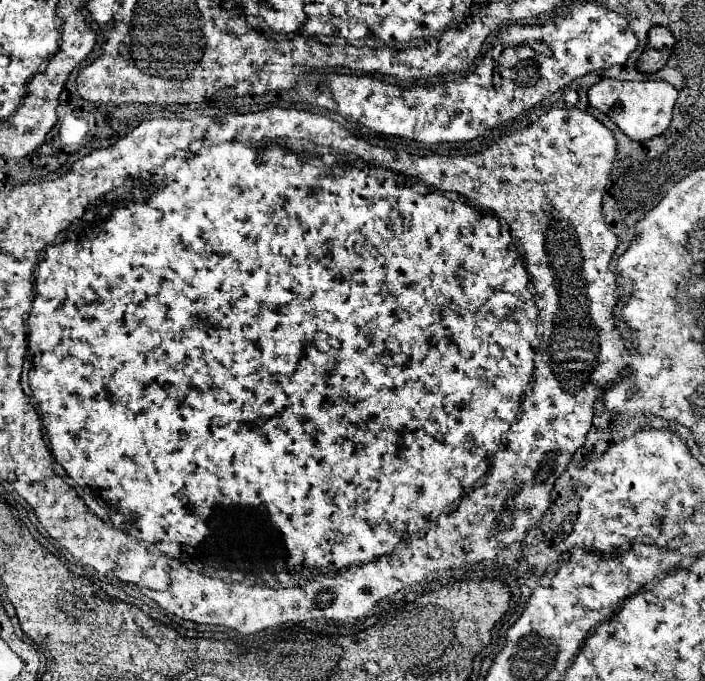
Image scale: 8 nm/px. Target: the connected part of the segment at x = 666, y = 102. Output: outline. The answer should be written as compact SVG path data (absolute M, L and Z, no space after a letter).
M602 78L588 90L590 106L604 112L626 136L630 136L636 142L650 140L668 130L676 98L678 98L678 90L664 80L620 82L612 78Z

